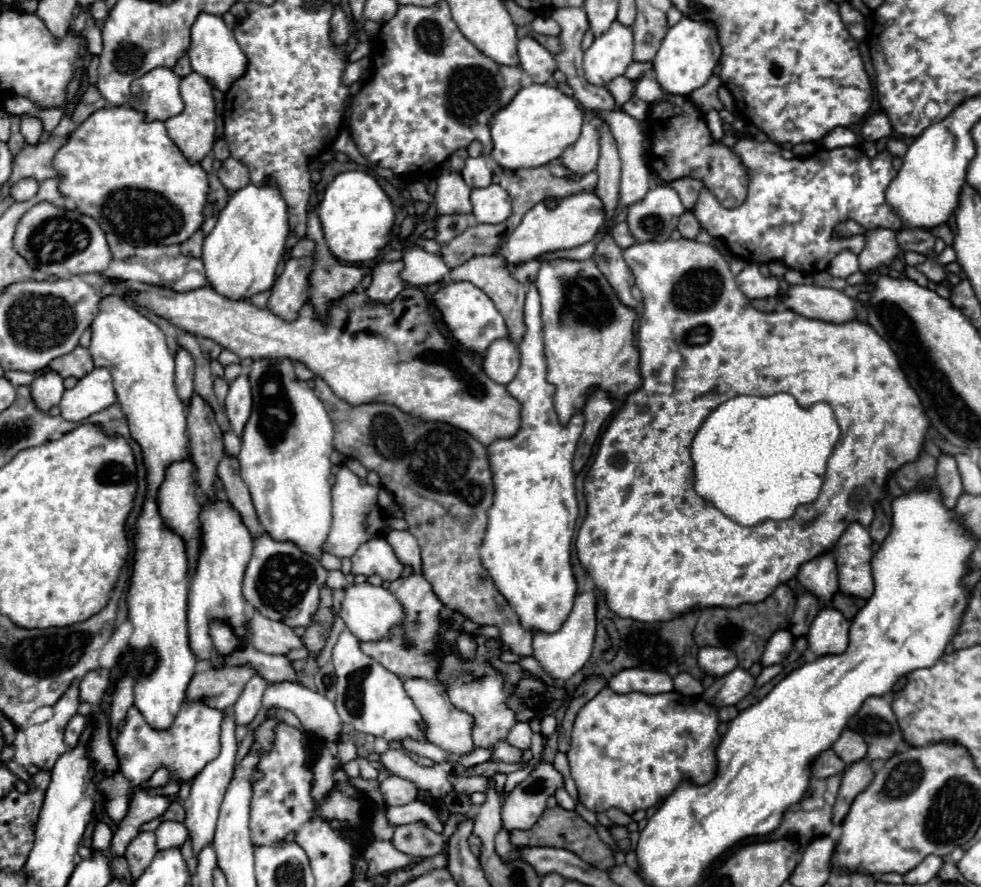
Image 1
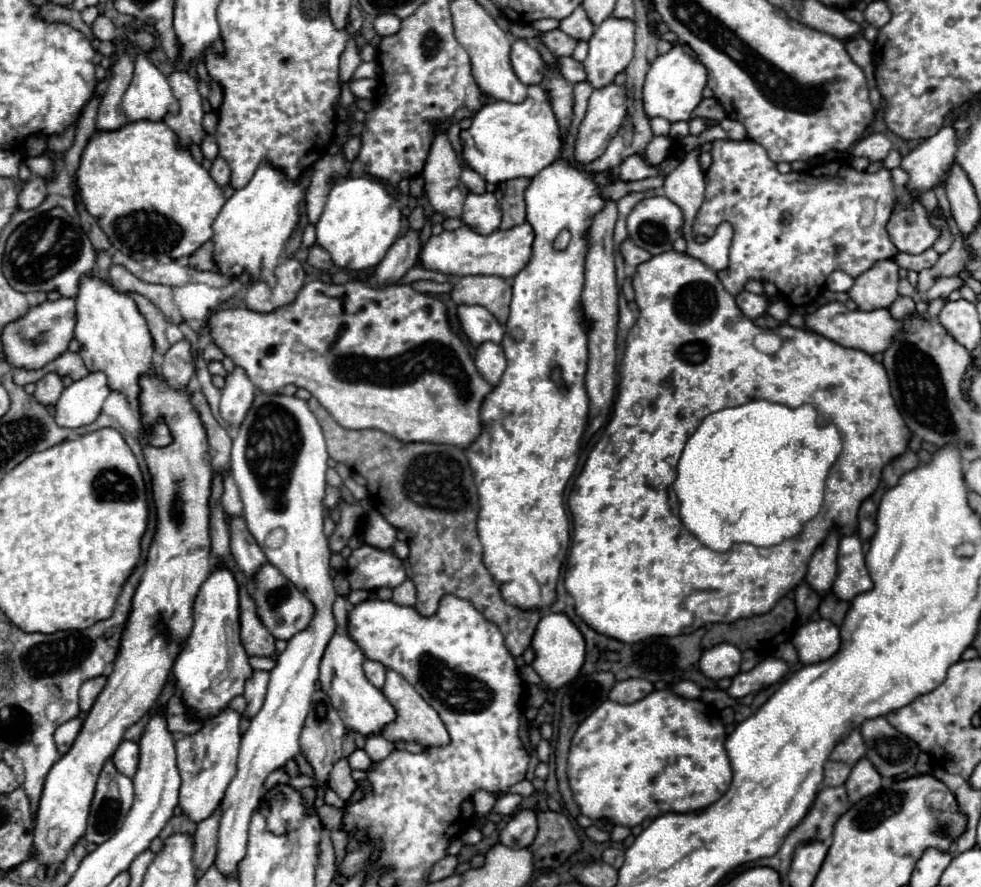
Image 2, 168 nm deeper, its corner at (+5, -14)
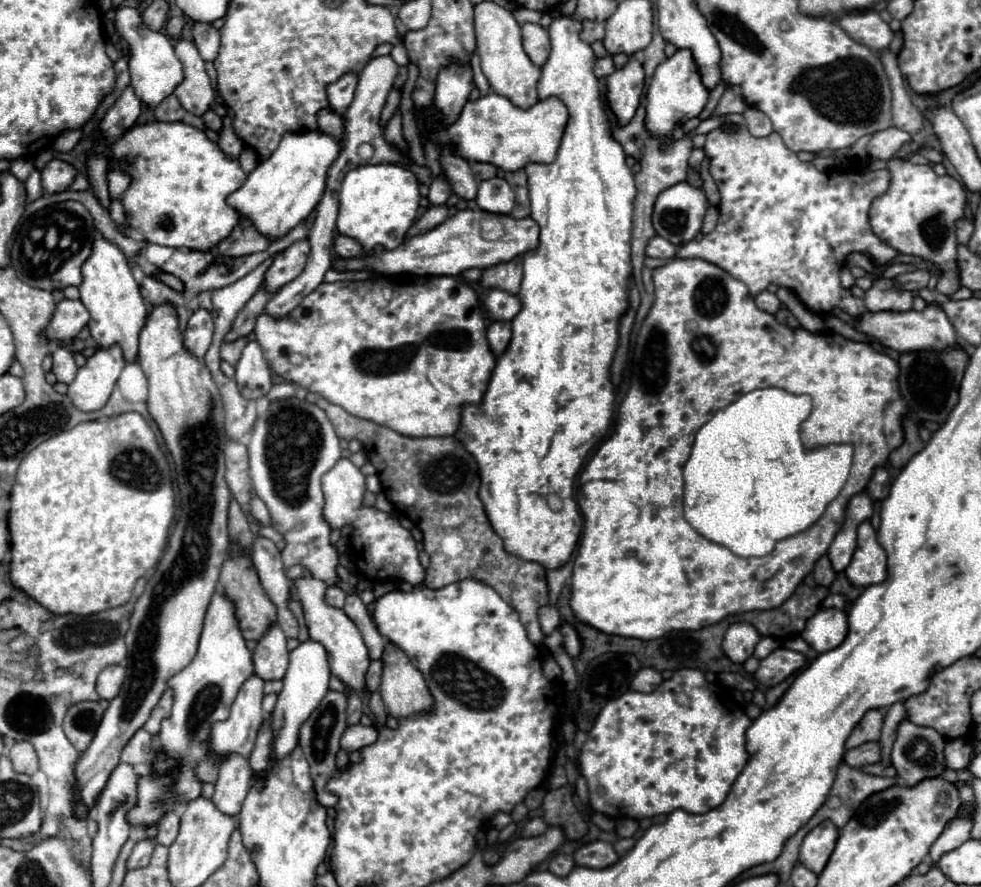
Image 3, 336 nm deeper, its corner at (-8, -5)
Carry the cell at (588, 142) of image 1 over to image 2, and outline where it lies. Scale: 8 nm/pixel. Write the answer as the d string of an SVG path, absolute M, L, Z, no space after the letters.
M608 84L604 88L594 90L592 96L590 96L590 100L588 100L586 118L582 120L582 124L578 128L576 150L574 150L576 160L580 164L588 164L588 162L596 160L598 156L602 156L602 152L606 150L606 144L616 136L618 128L622 126L624 116L626 116L626 90L624 90L624 86Z

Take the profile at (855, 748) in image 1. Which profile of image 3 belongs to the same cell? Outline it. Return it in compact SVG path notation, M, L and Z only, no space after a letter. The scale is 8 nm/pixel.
M877 709L867 711L867 715L859 721L859 725L855 727L855 731L849 735L845 747L847 749L855 749L855 747L859 747L863 743L877 741L879 735L881 735L881 725L883 725L881 711L877 711Z

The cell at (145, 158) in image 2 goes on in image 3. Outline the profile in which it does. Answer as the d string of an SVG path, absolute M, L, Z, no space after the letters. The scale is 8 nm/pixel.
M179 121L135 125L113 143L111 157L131 177L127 191L121 195L121 203L127 225L141 231L143 241L209 251L227 239L239 223L239 213L225 199L243 185L245 173L239 161L227 159L203 131Z

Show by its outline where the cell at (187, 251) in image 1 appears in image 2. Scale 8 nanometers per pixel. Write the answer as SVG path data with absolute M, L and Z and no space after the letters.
M206 242L202 248L198 248L190 256L190 266L196 270L216 270L216 264L212 260L212 252L214 252L214 244Z

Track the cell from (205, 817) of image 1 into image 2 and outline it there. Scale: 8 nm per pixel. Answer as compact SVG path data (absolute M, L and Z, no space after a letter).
M226 708L216 718L206 720L196 734L184 736L176 742L178 770L182 776L180 806L190 820L202 822L220 806L226 786L236 774L238 748L240 748L240 714L234 712L232 708Z

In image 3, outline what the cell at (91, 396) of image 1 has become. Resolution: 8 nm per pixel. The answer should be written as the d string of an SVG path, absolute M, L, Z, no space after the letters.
M117 345L111 349L97 349L97 353L77 371L67 397L79 411L97 411L105 407L123 367L125 359Z

